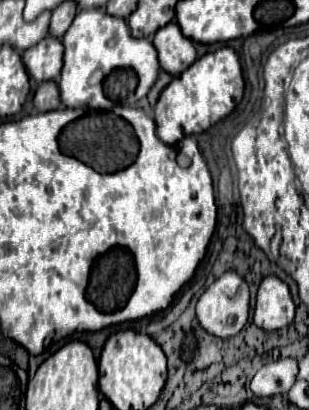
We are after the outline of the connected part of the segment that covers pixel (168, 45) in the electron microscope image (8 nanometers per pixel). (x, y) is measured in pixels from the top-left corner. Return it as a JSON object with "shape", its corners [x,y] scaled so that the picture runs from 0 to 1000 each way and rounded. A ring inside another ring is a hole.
{"shape":[[[550,54],[505,78],[498,117],[511,127],[518,166],[557,185],[589,180],[634,146],[634,117],[621,98],[583,78],[570,54]]]}

